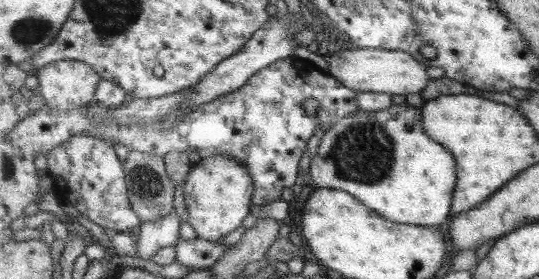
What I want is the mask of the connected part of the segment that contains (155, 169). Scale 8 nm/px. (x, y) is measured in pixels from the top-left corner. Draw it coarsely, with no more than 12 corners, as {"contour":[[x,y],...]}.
{"contour":[[129,150],[123,166],[143,222],[174,212],[163,156]]}

